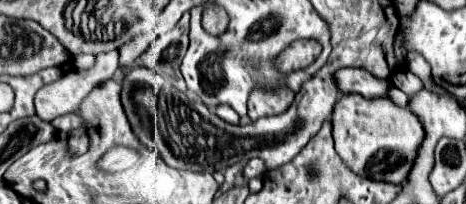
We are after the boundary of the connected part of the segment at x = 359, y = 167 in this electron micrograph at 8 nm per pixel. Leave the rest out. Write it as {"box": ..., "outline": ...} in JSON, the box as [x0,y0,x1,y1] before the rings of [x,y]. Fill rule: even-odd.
{"box":[333,93,423,183],"outline":[[[355,93],[343,95],[333,111],[333,139],[339,157],[347,167],[363,177],[389,183],[405,183],[423,143],[423,123],[409,107],[399,107],[387,97],[365,99]]]}

